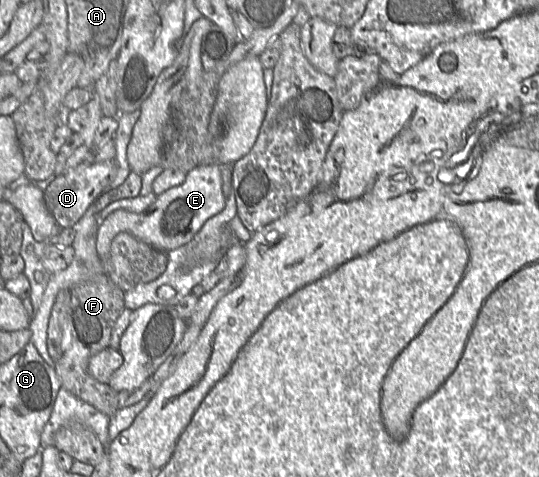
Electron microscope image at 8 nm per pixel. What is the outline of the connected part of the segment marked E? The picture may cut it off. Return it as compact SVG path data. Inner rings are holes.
M220 164L199 165L187 173L186 179L181 185L172 187L157 195L154 203L145 211L141 213L134 213L125 209L113 211L100 222L98 227L96 249L100 260L103 262L104 259L107 259L111 242L120 232L130 233L153 248L164 252L169 252L187 244L209 218L222 211L225 207L226 197L223 193L222 183Z

